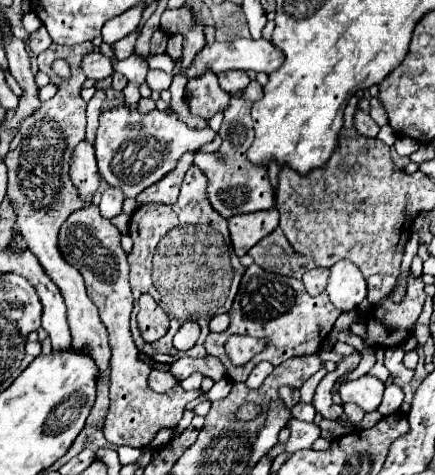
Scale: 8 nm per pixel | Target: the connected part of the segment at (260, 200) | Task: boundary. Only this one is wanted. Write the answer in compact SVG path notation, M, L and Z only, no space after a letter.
M232 97L230 107L224 111L222 127L218 131L218 135L222 135L220 149L214 153L196 153L194 157L194 165L200 167L208 177L208 199L224 219L230 219L232 215L240 213L254 213L274 207L274 189L268 179L268 169L262 163L254 165L246 159L246 149L254 141L250 107L250 101Z

